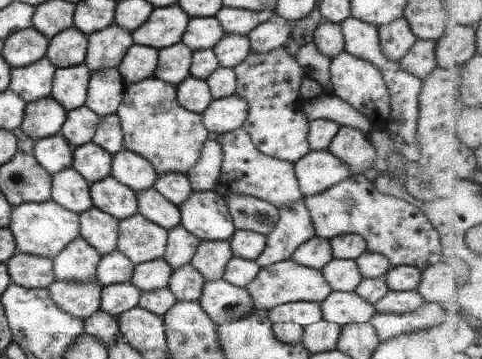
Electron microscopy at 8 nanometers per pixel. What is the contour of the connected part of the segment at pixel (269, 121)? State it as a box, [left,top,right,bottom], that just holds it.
[232,46,310,164]

